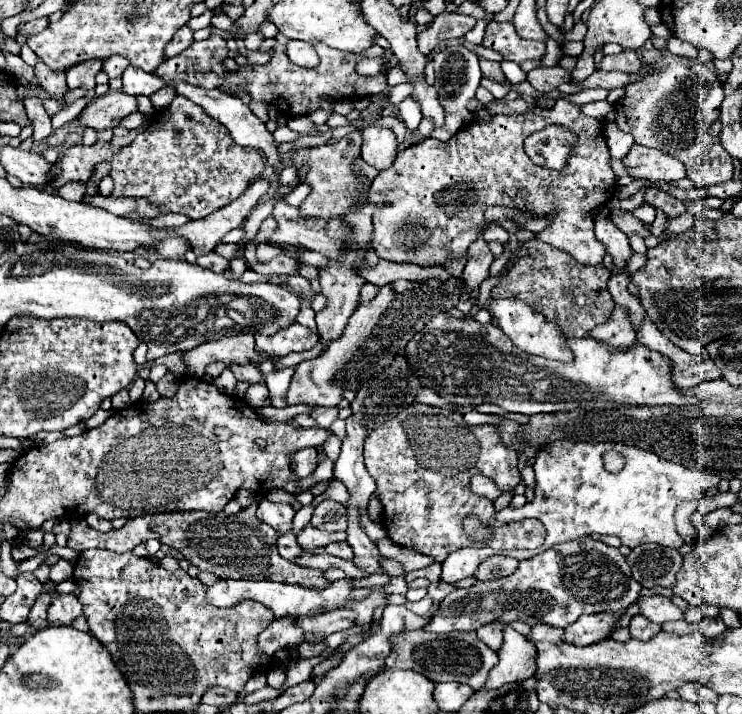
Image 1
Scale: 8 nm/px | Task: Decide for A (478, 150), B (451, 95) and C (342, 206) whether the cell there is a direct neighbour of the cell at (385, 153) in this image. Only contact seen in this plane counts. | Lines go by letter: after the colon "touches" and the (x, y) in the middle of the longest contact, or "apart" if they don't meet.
A: touches (391, 165)
B: apart
C: touches (362, 143)

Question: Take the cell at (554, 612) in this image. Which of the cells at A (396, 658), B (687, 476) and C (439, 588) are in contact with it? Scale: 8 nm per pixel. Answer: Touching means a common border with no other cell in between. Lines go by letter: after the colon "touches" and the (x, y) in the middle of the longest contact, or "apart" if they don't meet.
A: touches (449, 631)
B: touches (555, 545)
C: touches (443, 600)

